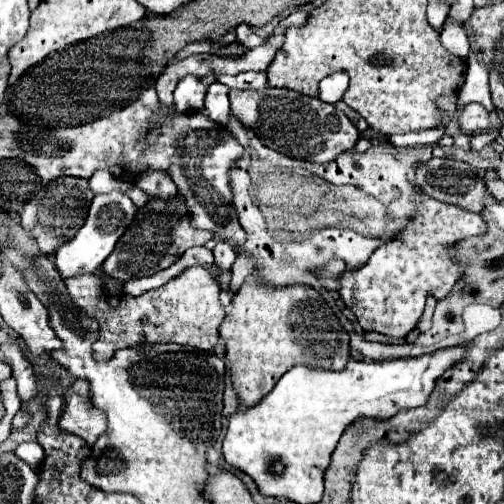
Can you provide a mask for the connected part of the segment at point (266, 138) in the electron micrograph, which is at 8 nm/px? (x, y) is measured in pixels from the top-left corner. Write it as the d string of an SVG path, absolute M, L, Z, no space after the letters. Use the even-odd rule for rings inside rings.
M267 88L259 92L231 90L229 100L231 110L241 120L241 124L251 128L265 146L289 158L307 162L331 162L339 154L351 150L359 140L359 132L351 120L333 104L325 104L319 98L309 98L305 94L283 88Z

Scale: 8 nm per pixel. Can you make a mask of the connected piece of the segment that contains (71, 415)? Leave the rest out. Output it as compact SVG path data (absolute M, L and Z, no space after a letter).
M77 380L73 386L65 388L65 410L59 426L89 444L93 444L105 430L107 418L103 410L97 410L89 402L89 382Z

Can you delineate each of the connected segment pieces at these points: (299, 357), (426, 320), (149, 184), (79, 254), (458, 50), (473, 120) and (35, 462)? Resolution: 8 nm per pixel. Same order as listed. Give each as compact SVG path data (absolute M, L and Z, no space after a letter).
M251 276L239 290L239 294L231 300L231 310L227 312L219 336L225 340L225 358L231 362L231 382L243 406L255 406L277 380L293 366L305 364L321 370L343 370L349 358L349 334L341 328L339 320L325 306L325 300L309 286L287 286L287 288L271 288L261 286L257 276Z
M429 295L426 299L426 305L421 318L419 319L416 328L420 333L428 331L432 326L432 317L437 304L437 300Z
M143 172L135 184L153 198L161 198L161 200L177 198L177 188L169 178L169 174L165 172Z
M113 190L109 194L97 194L89 208L85 226L77 232L77 236L73 240L65 242L55 254L55 266L61 274L61 278L67 280L77 274L95 272L105 262L105 258L113 252L117 240L125 234L129 222L133 222L135 212L137 212L137 206L131 202L131 198L127 194L123 194L119 190Z
M447 18L440 38L443 47L449 52L461 58L467 58L470 45L462 24L457 24Z
M467 104L459 108L459 128L463 134L471 136L475 132L483 132L489 128L489 112L481 104Z
M25 442L17 448L17 456L21 460L25 460L33 470L39 470L39 466L43 462L43 448L37 442Z

